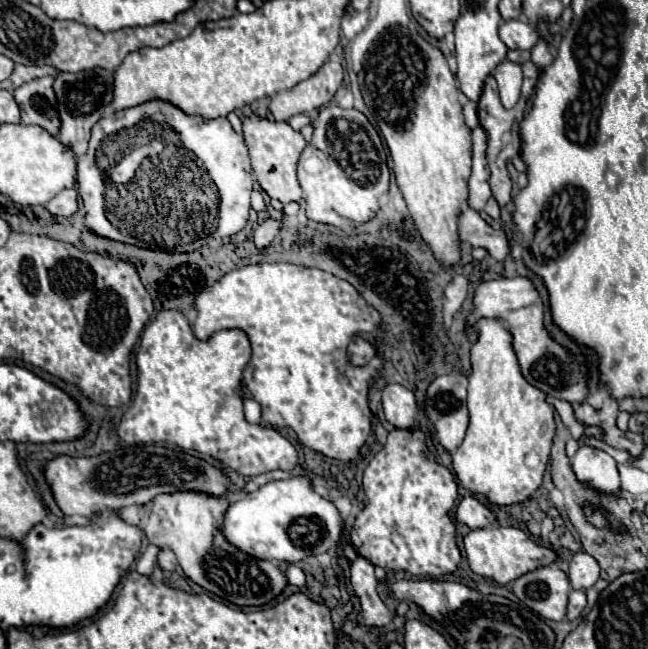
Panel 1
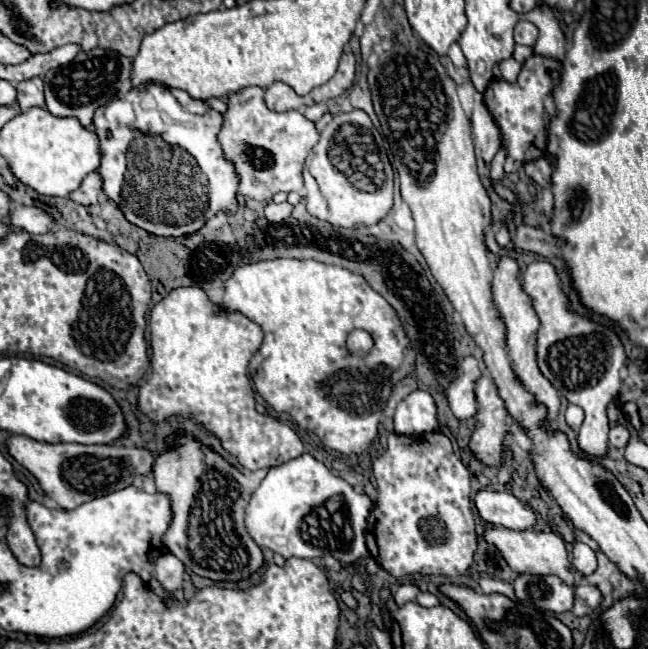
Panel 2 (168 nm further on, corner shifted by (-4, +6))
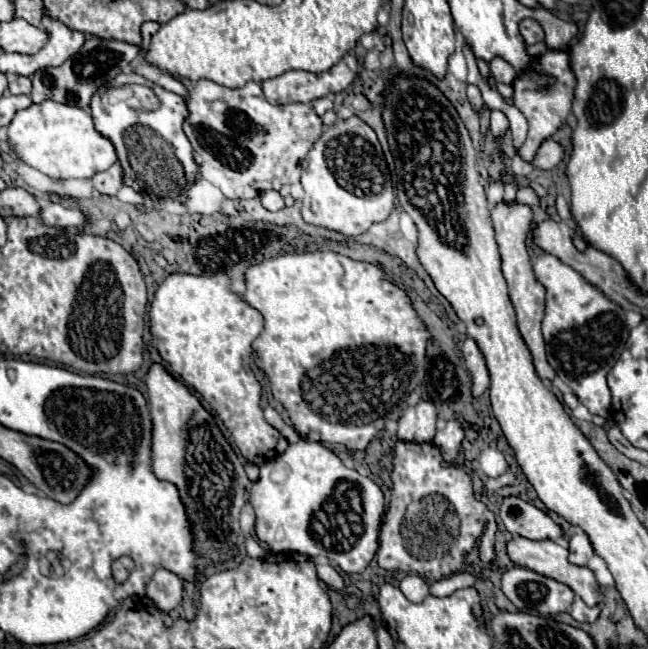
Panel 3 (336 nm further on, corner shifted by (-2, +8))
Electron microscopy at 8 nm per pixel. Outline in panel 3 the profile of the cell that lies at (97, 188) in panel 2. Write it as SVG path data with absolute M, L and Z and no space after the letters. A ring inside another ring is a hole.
M115 162L109 170L95 174L91 178L91 182L97 188L97 192L101 192L101 194L115 194L123 186L123 174L121 174L119 162Z

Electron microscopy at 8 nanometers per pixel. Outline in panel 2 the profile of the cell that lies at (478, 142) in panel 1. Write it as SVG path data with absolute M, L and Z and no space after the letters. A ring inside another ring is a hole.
M475 92L475 106L473 106L473 134L475 134L475 146L479 148L479 154L485 162L491 162L495 152L501 146L501 130L493 116L489 114L483 96Z

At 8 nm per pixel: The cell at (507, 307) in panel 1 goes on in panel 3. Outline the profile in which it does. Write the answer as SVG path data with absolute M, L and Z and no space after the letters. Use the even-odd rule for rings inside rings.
M541 254L533 262L533 272L537 282L547 290L543 338L551 368L555 368L555 374L573 390L591 414L607 418L611 406L607 374L613 368L613 362L621 356L629 338L623 308L607 300L597 288L587 284L579 272L551 254Z

